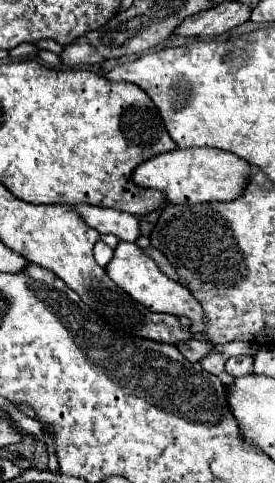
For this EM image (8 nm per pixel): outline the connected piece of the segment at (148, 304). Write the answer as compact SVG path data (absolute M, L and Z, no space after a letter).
M120 242L114 250L114 256L112 260L108 262L106 266L106 272L108 276L126 292L130 294L136 302L140 302L144 308L148 308L150 312L164 312L164 314L172 314L172 316L186 316L190 318L192 322L192 328L194 332L204 332L206 324L204 324L204 310L200 306L200 302L190 294L188 288L184 286L178 286L178 282L172 282L170 278L166 278L156 262L152 258L148 258L144 254L142 248L138 248L136 244L132 242Z

